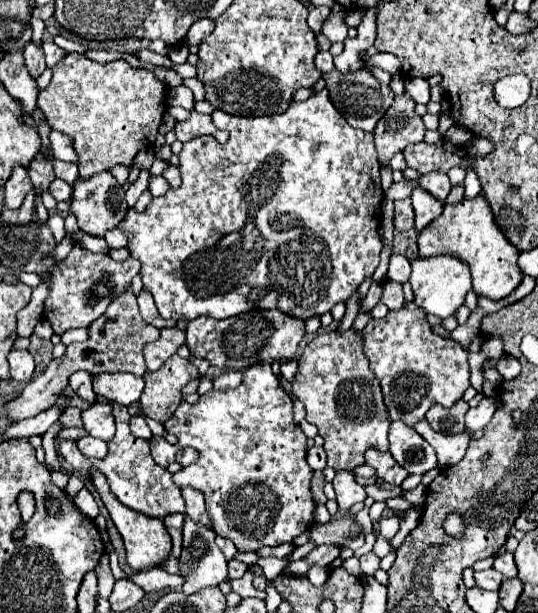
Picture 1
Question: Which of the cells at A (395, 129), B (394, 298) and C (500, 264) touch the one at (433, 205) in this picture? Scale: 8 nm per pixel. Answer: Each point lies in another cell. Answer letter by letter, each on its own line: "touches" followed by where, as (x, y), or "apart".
A: apart
B: apart
C: touches (434, 218)

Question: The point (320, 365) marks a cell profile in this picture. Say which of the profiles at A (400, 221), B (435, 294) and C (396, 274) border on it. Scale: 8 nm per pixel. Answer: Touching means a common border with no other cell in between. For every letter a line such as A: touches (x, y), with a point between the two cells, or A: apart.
A: apart
B: apart
C: apart

